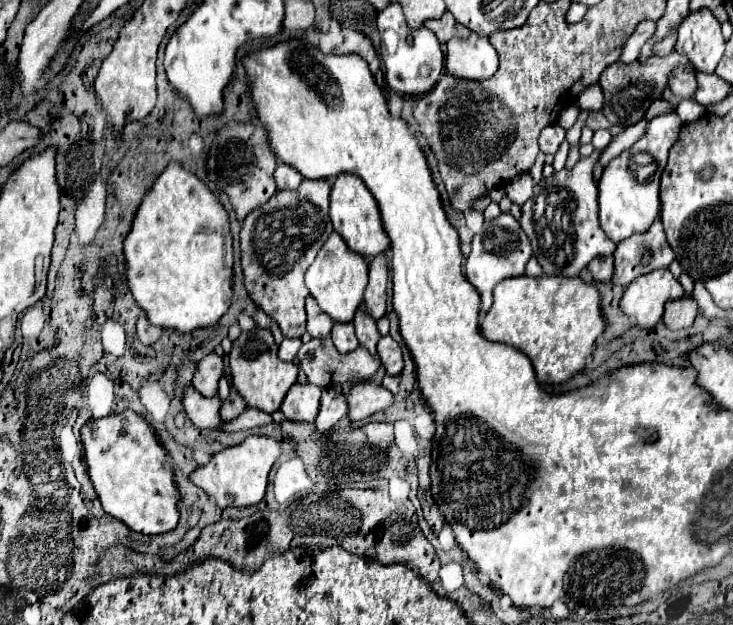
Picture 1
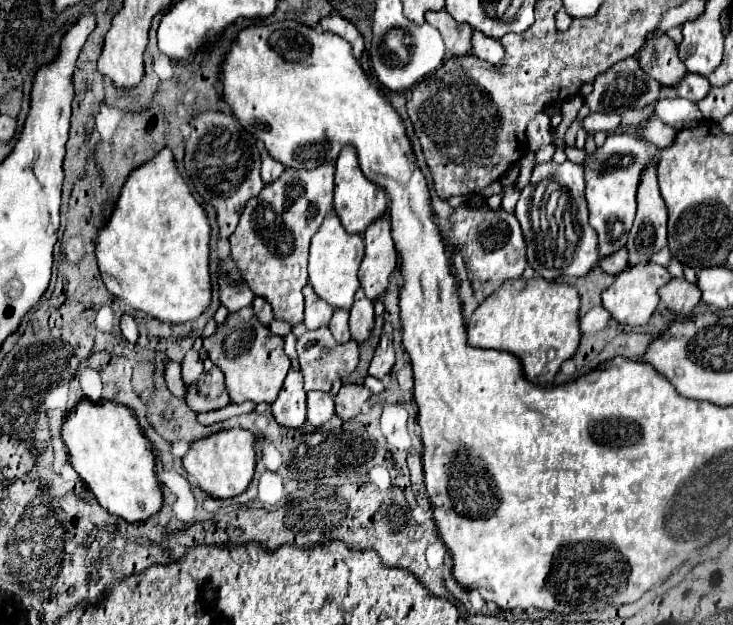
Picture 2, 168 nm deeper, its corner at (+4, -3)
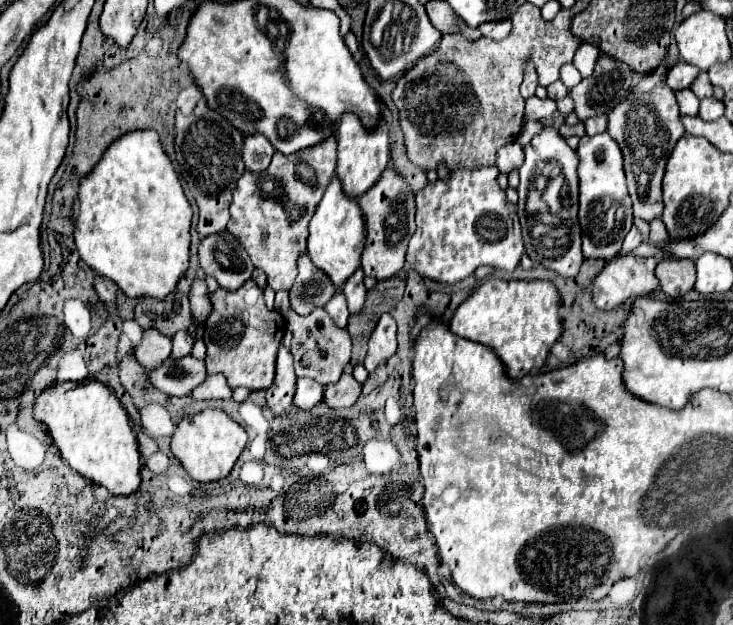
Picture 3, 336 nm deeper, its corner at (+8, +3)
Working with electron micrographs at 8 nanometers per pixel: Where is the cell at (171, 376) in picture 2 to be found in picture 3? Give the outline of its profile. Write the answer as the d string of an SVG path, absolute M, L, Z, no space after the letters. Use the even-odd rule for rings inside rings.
M146 330L142 342L134 346L134 352L136 352L136 358L140 358L140 364L144 368L154 370L170 358L172 344L170 344L170 338L166 338L164 334L156 330Z

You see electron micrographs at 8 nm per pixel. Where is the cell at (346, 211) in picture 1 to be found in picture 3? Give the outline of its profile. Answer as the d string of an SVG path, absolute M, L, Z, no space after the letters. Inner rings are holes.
M348 114L340 120L336 176L340 178L344 194L348 198L360 198L364 192L368 192L378 182L378 178L382 176L388 162L390 162L390 150L388 150L388 130L386 130L384 120L380 120L380 124L374 132L368 132L360 124L360 120L356 120L356 116L352 116L352 114Z

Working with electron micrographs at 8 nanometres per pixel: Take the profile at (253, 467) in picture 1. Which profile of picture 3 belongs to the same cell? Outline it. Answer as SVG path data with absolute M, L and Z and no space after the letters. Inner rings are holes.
M208 410L196 416L184 418L174 430L170 448L172 448L172 454L184 466L184 470L196 482L216 482L216 480L226 478L232 472L238 456L246 448L246 432L226 412Z

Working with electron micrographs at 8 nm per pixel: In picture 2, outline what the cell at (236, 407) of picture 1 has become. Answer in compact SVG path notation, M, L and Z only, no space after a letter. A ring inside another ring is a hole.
M216 366L204 372L200 376L200 382L196 382L196 386L186 386L184 402L194 412L208 412L208 410L226 406L230 398L228 398L228 390L224 384L224 374Z

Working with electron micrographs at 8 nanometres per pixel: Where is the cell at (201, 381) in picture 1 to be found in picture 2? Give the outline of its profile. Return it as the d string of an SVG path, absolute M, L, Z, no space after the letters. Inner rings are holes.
M188 350L184 360L182 360L182 378L184 378L184 382L194 384L202 372L204 372L204 366L202 366L200 354L196 350Z

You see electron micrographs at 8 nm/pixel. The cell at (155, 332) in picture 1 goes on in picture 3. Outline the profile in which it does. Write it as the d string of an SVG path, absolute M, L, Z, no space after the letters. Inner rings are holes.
M96 278L96 294L98 298L106 304L108 312L116 312L116 294L118 294L118 288L116 284L112 284L110 280L104 280L104 278Z

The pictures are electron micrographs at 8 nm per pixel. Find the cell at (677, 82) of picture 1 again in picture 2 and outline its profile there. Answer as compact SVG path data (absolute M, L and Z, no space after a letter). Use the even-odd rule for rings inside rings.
M652 32L648 36L648 42L644 42L638 52L638 62L640 68L662 86L678 86L686 74L684 62L680 62L676 54L676 44L666 34L654 38Z

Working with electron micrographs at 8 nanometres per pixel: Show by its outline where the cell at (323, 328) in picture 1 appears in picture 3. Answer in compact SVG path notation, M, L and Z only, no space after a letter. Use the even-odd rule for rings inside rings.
M308 254L298 260L296 284L290 290L292 310L300 316L308 316L314 308L324 308L336 294L336 288L328 284L328 278L308 260Z

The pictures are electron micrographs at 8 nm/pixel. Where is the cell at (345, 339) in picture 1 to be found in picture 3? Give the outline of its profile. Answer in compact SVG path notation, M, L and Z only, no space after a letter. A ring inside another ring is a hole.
M336 292L336 294L332 296L332 300L326 304L324 310L332 316L332 320L334 320L336 326L346 328L350 312L348 312L348 308L346 308L346 300L344 300L344 294L342 294L342 292Z

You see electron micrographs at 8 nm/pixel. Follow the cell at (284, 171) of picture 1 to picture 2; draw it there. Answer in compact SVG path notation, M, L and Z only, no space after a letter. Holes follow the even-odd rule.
M262 152L262 180L266 184L270 184L270 182L278 180L282 172L284 172L284 166L280 162L276 162L268 152Z

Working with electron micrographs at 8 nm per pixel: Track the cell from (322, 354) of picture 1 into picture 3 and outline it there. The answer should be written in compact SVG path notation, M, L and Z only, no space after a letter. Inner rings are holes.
M316 308L308 316L300 316L294 310L286 314L286 328L292 332L292 356L294 356L294 368L298 378L312 378L320 384L334 384L340 374L344 372L344 366L350 362L352 354L352 340L348 330L338 328L332 324L332 318L324 308Z

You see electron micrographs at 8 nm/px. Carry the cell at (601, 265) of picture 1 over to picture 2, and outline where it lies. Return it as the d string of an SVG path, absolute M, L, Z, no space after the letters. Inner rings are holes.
M622 248L622 250L618 250L616 254L604 258L604 260L600 262L600 266L602 266L608 274L614 274L614 276L620 274L620 270L624 270L624 268L628 266L628 252L626 252L626 248Z

